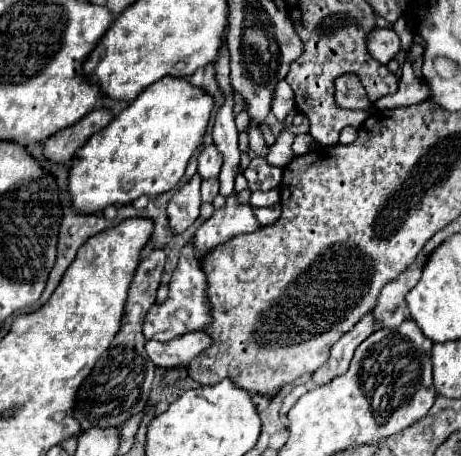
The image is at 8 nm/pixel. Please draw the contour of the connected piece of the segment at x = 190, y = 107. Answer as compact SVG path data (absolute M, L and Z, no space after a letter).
M167 76L141 92L131 106L127 106L113 122L91 136L83 148L75 154L75 160L69 168L69 204L75 212L97 214L107 206L131 204L139 196L157 196L169 192L185 174L187 162L193 152L201 146L209 114L213 108L213 98L199 88L193 88L185 78Z

